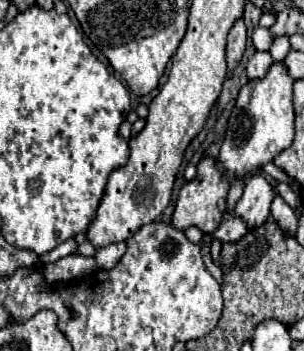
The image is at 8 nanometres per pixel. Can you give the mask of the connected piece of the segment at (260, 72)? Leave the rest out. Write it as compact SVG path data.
M257 51L247 63L247 75L251 79L261 79L261 77L265 77L267 69L271 67L271 63L273 63L273 57L269 53L259 53Z

